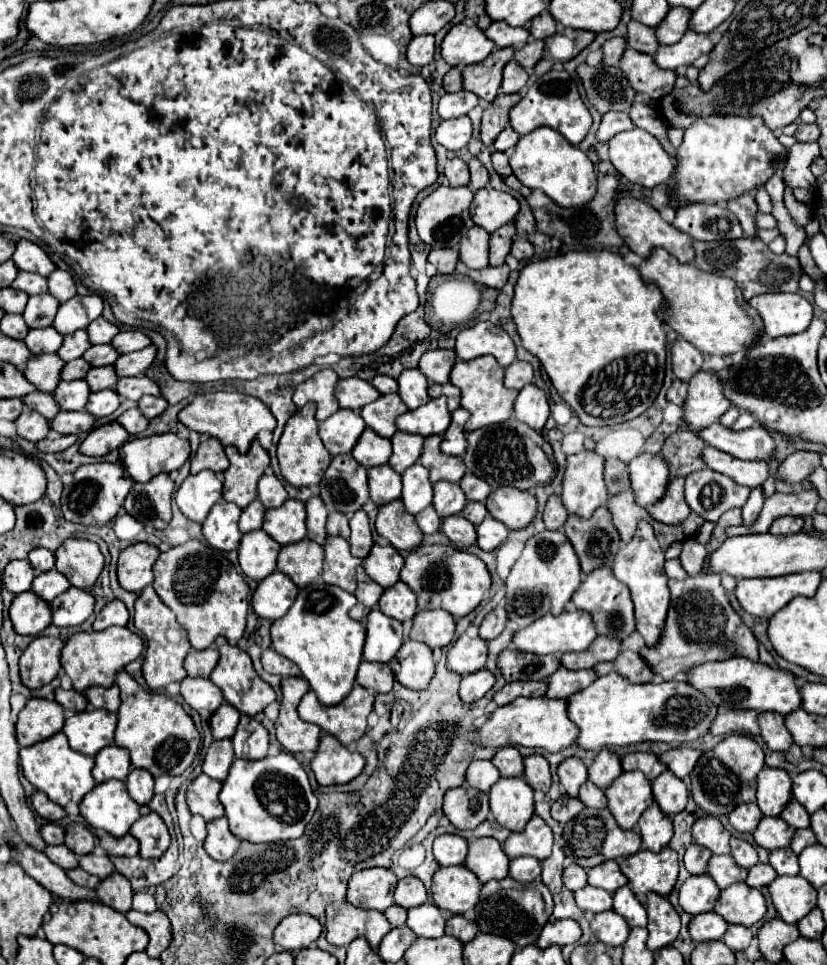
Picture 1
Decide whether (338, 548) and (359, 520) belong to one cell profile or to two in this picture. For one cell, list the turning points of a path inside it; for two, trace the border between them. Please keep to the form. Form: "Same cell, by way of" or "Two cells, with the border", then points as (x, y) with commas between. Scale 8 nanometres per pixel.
Two cells, with the border (349, 540), (351, 545), (351, 552), (356, 557), (359, 557), (363, 560)

